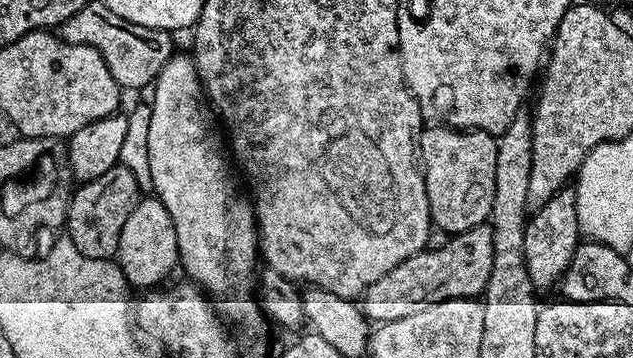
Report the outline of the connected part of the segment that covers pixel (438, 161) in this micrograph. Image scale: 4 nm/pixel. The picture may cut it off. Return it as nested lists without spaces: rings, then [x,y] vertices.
[[[438,124],[419,132],[419,157],[434,228],[460,234],[490,219],[496,183],[496,135],[483,130],[457,130]]]

